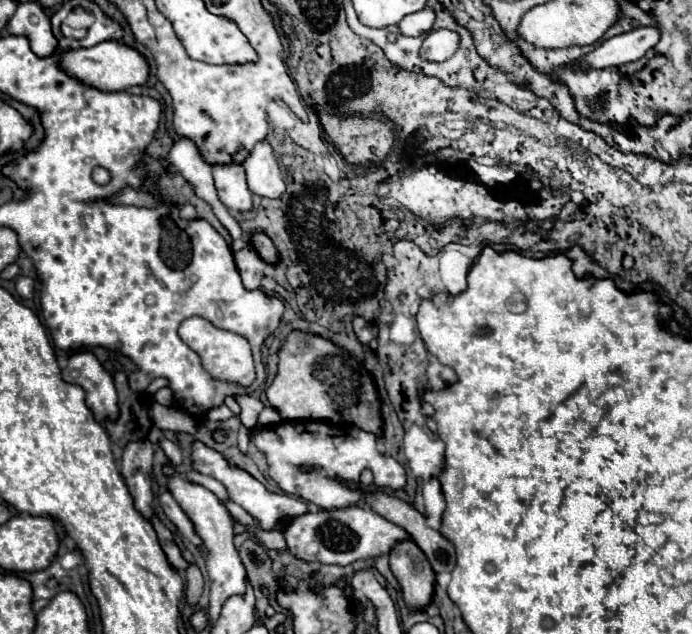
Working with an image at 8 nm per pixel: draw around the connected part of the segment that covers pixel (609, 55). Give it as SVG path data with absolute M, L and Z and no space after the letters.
M635 28L601 42L593 52L585 54L577 64L573 64L573 68L609 68L635 62L645 56L645 52L651 50L657 42L657 28Z

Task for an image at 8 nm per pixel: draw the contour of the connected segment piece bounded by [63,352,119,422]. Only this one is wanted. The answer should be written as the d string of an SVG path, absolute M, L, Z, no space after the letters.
M75 352L69 358L69 368L63 372L63 380L85 390L87 404L97 422L117 420L119 406L113 378L91 352Z

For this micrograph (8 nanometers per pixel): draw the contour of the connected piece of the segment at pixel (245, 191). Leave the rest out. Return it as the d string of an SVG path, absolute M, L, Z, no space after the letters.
M241 164L213 166L213 180L219 200L231 210L251 210L251 192Z

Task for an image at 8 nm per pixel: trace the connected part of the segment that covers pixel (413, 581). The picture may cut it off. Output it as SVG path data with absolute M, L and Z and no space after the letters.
M405 540L391 550L389 558L391 558L391 572L401 584L407 608L411 612L425 610L433 598L433 586L435 586L435 572L427 556L415 542Z

